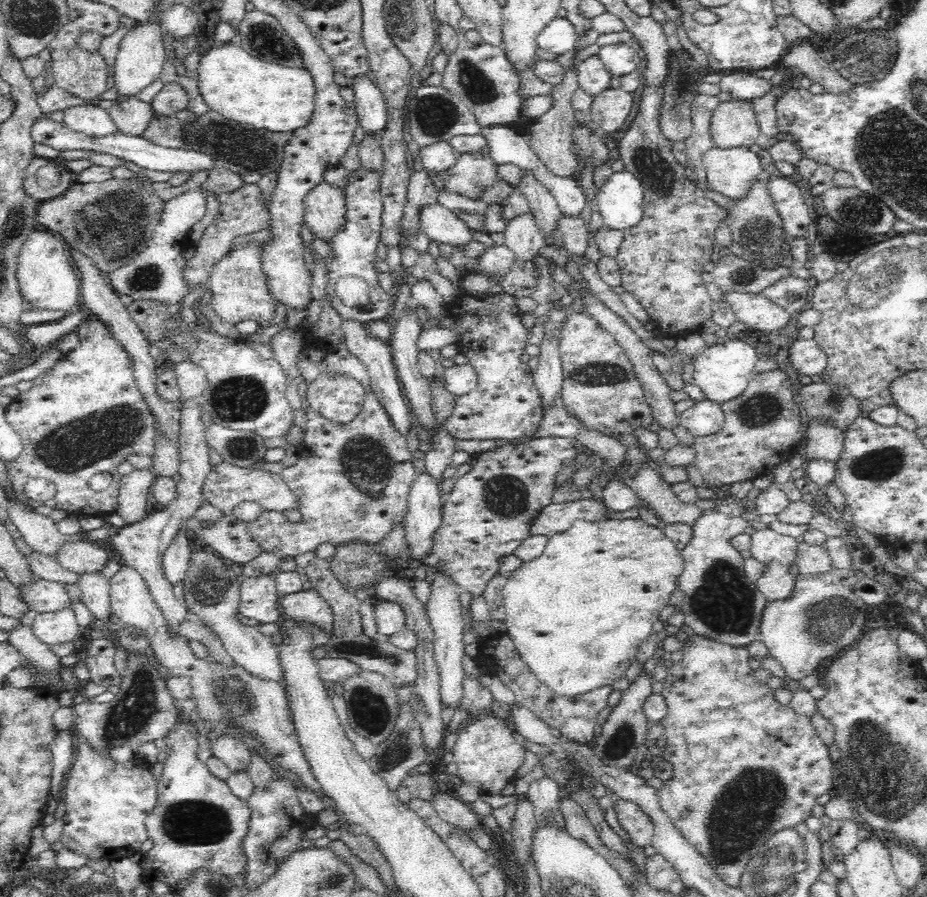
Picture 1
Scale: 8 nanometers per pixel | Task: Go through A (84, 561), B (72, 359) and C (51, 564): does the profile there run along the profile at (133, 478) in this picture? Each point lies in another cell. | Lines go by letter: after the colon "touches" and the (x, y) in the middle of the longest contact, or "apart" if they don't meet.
A: apart
B: touches (118, 494)
C: apart

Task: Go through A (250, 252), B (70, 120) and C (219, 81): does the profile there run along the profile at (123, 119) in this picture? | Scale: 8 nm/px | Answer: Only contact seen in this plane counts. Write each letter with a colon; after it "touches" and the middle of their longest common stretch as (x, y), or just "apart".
A: apart
B: touches (111, 119)
C: apart

